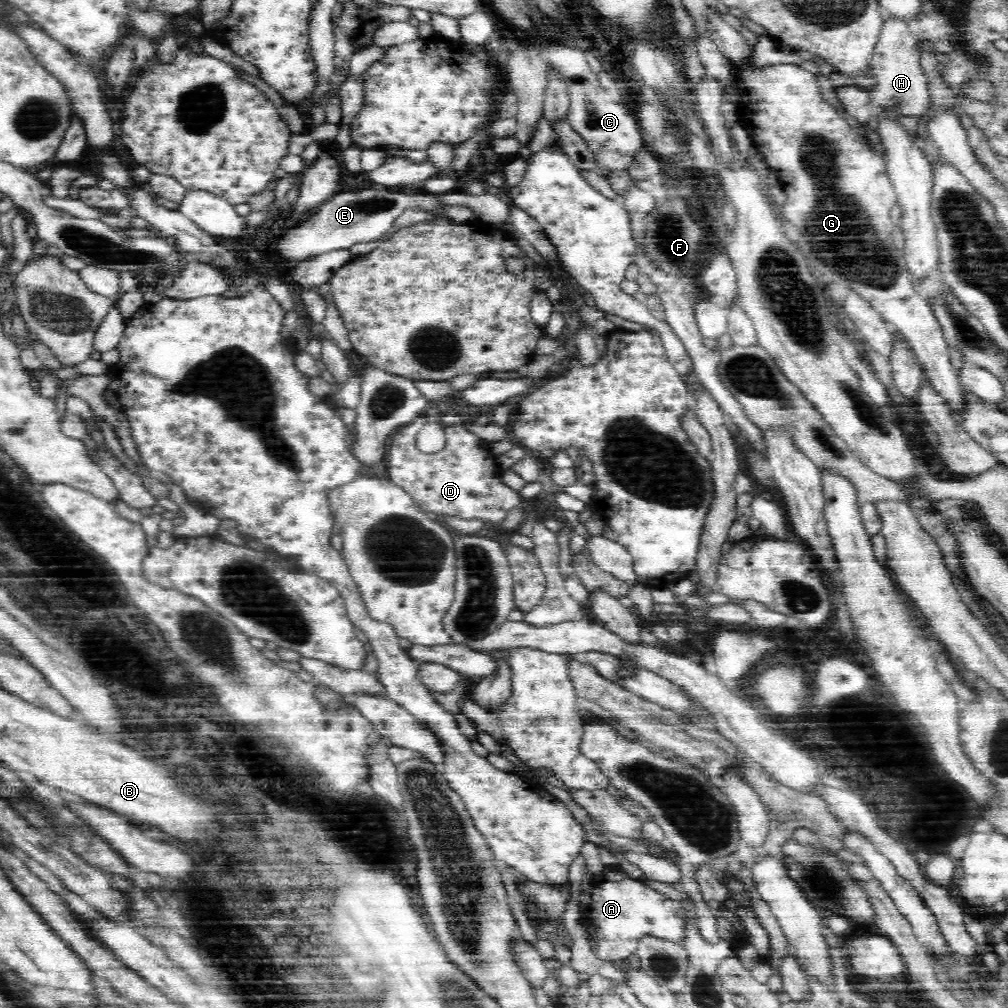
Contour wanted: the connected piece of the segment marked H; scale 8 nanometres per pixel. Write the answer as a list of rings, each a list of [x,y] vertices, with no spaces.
[[[886,18],[878,42],[864,66],[865,74],[875,77],[876,84],[867,88],[872,104],[876,108],[888,110],[902,116],[914,117],[917,128],[913,138],[914,145],[924,154],[931,167],[936,170],[945,165],[940,149],[928,132],[932,120],[932,100],[928,93],[928,79],[920,67],[919,39],[909,31],[906,21]]]

